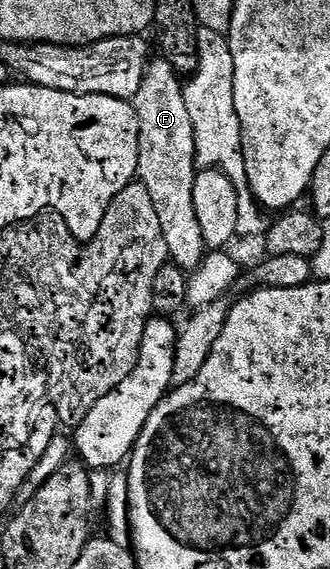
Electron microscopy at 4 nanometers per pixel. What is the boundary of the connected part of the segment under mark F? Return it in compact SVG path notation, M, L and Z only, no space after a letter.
M151 60L144 83L140 83L140 91L132 98L136 119L140 119L137 180L152 195L152 207L156 207L156 219L160 219L169 260L183 271L193 271L206 257L208 248L193 203L196 143L188 115L188 93L178 81L181 81L179 74L169 63Z

